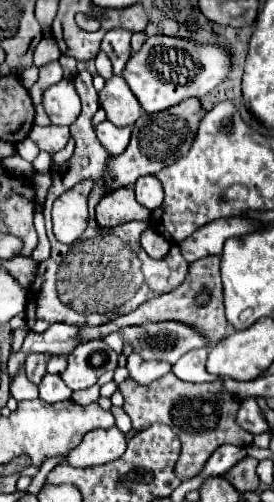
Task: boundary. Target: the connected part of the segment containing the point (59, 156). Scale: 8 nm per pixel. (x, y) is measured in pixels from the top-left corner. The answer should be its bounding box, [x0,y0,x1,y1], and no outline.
[53,139,75,167]

